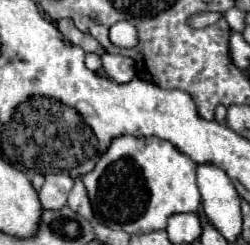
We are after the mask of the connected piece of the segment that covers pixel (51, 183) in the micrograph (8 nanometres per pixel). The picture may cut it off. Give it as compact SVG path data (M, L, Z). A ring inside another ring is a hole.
M47 174L45 184L39 190L39 200L45 210L61 210L67 204L67 194L73 188L73 178L69 174Z

